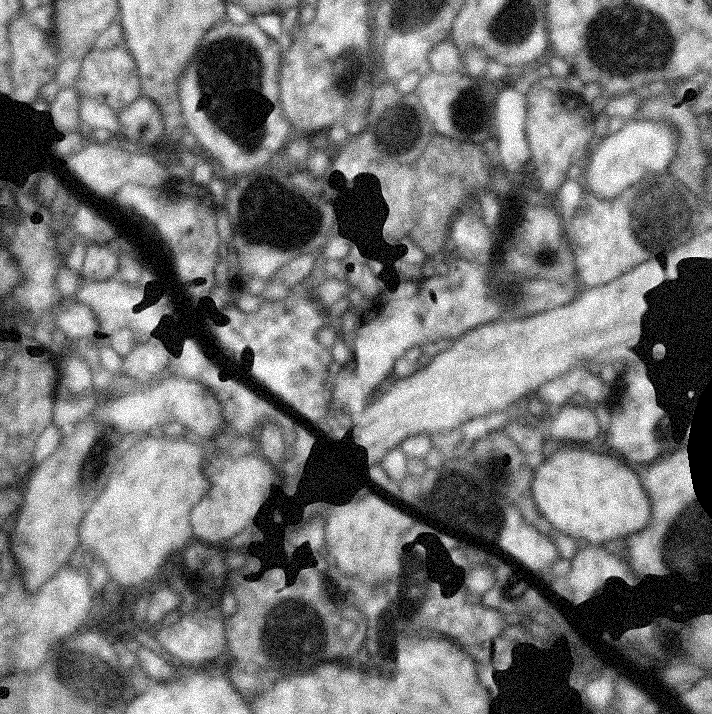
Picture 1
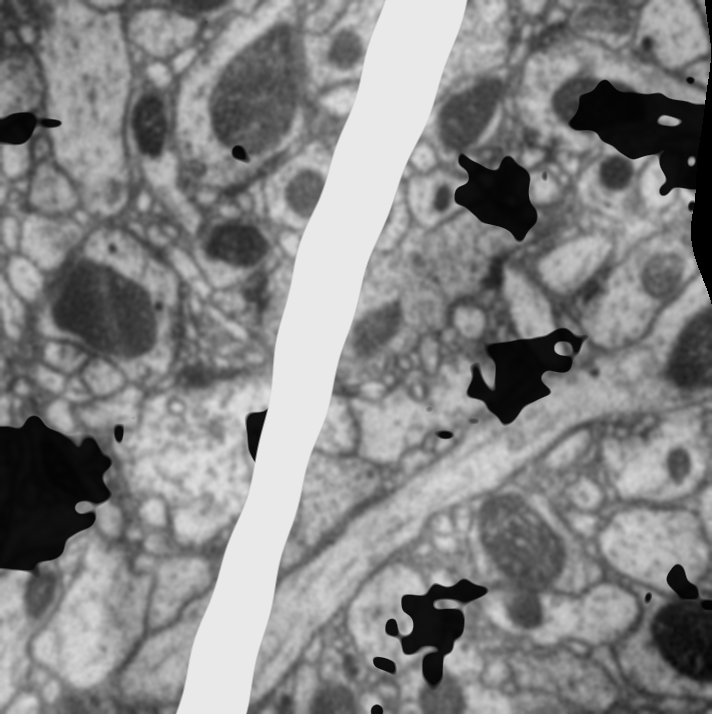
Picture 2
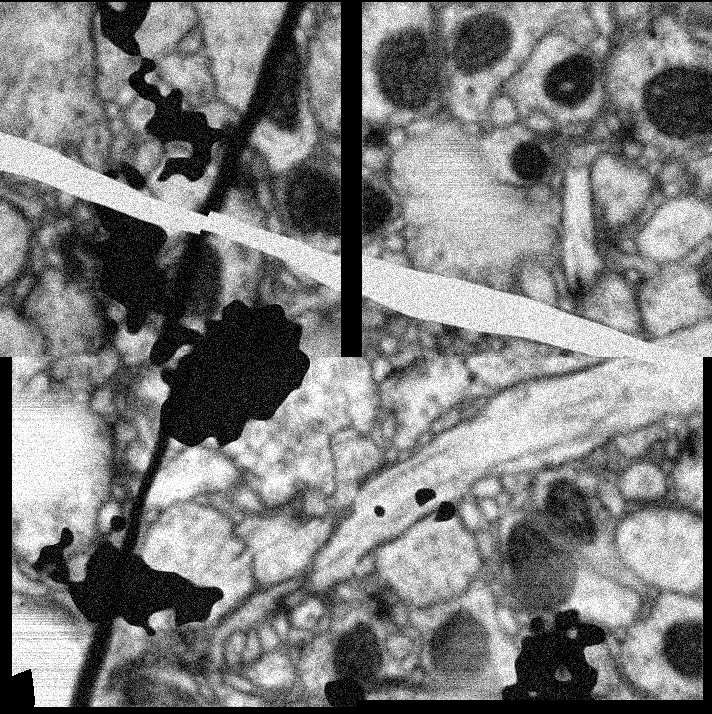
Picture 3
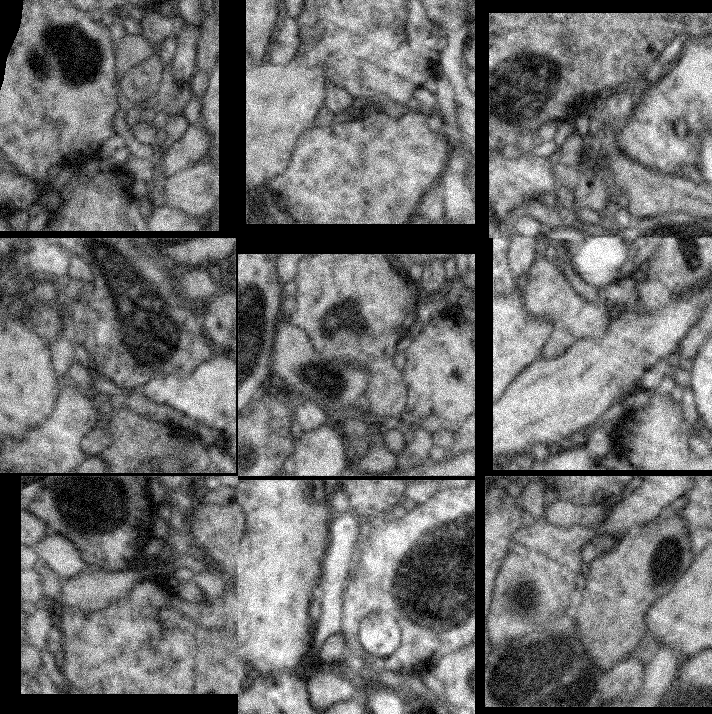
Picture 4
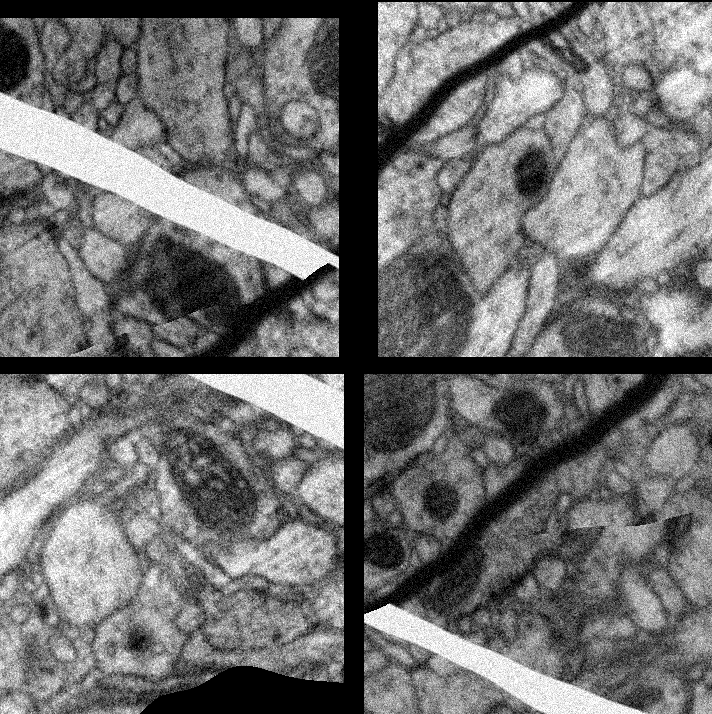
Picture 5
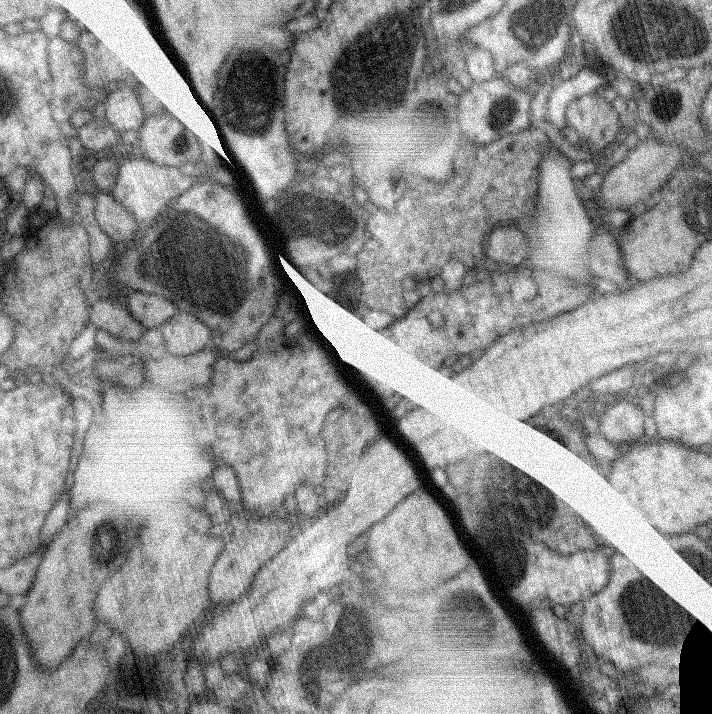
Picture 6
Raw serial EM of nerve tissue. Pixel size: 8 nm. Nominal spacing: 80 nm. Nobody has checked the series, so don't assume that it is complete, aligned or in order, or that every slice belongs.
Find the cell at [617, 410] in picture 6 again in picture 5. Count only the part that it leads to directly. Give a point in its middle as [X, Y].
[270, 446]

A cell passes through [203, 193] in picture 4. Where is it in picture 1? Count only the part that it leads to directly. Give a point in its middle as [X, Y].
[97, 171]

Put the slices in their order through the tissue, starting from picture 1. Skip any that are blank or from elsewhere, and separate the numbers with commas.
1, 3, 6, 2, 5, 4

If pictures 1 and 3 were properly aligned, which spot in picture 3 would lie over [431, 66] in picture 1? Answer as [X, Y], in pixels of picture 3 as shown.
[486, 110]

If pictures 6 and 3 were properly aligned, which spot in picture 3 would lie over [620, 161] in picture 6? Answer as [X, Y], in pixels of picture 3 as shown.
[645, 230]

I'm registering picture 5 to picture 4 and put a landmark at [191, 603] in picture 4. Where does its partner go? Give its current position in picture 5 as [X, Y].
[322, 343]

